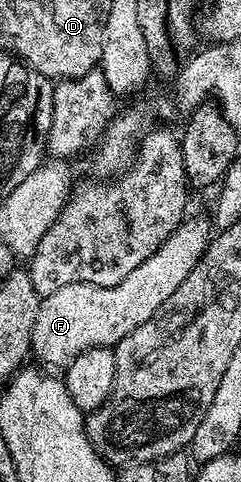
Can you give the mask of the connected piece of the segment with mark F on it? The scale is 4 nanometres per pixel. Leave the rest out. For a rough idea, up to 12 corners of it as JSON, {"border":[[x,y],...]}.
{"border":[[185,218],[118,285],[43,296],[31,354],[67,368],[115,348],[190,277],[212,241]]}

